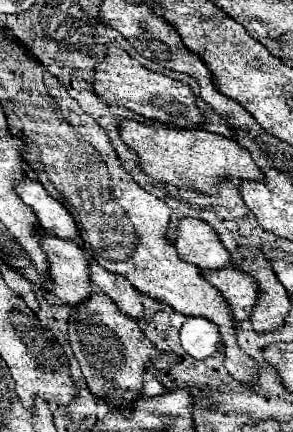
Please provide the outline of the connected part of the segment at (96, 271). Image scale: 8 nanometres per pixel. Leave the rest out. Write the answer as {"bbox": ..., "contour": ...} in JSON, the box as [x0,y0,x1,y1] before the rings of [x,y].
{"bbox":[91,259,143,321],"contour":[[[91,259],[91,281],[95,289],[103,291],[115,305],[119,307],[121,313],[127,317],[133,317],[135,321],[143,321],[143,303],[141,303],[141,293],[135,291],[135,287],[123,279],[121,275],[115,275],[101,267],[95,259]]]}

